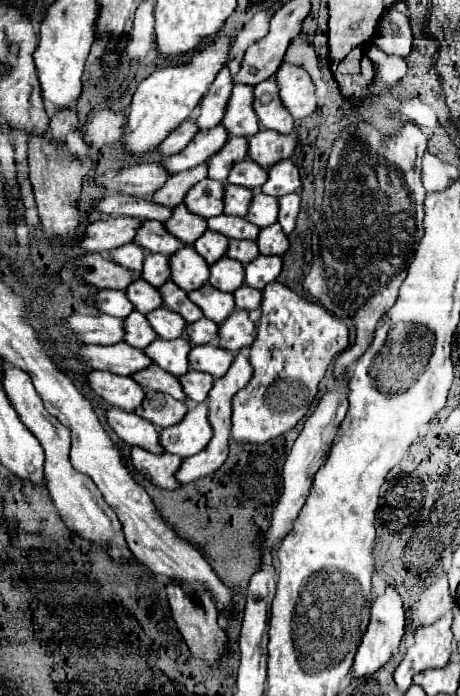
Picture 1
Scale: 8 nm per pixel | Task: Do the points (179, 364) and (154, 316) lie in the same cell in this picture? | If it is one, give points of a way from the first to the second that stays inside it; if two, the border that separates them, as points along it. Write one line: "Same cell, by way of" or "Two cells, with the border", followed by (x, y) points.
Two cells, with the border (158, 338), (173, 340), (185, 335)

